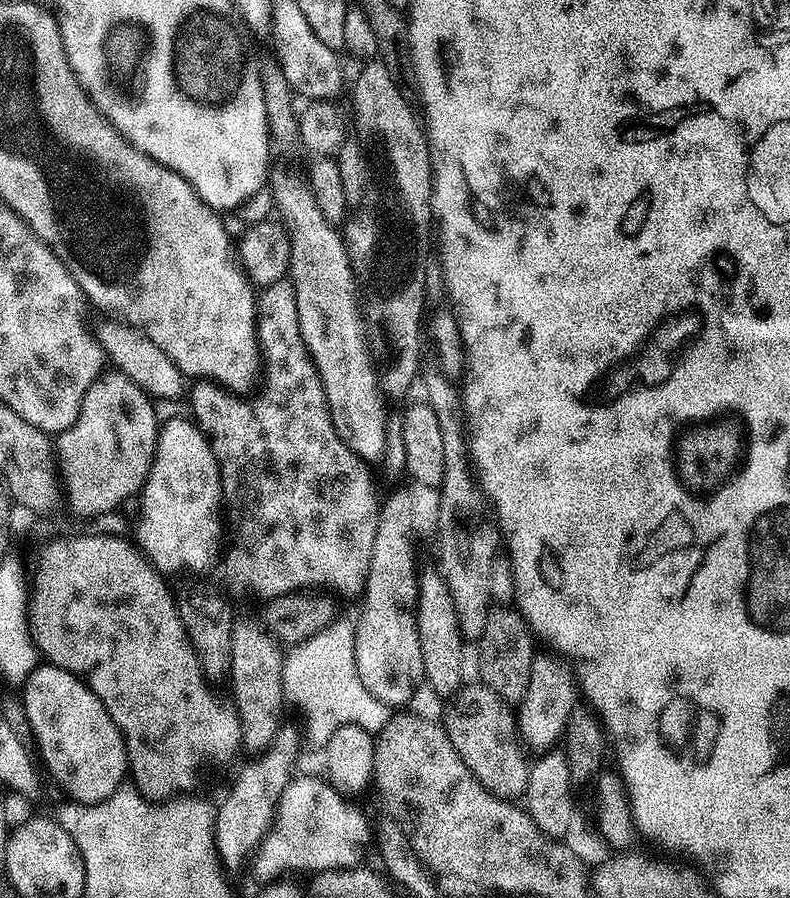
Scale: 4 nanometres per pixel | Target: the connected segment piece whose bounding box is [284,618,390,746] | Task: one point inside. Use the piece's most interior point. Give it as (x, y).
(321, 672)

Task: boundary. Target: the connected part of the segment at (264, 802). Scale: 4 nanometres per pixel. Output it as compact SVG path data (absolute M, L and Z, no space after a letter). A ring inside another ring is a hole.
M281 727L275 739L263 752L241 770L224 796L216 814L216 854L225 869L240 868L265 843L274 827L280 800L290 781L294 779L292 767L300 752L300 736L292 728Z

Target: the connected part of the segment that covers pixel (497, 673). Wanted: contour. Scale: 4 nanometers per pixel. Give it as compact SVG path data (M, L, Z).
M512 606L493 607L478 641L483 687L494 689L502 699L509 702L523 700L530 686L530 666L534 655L532 640L534 633L524 620L523 613Z

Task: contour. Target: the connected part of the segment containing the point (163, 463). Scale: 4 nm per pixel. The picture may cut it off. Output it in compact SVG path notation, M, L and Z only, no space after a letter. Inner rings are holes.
M176 416L160 424L160 437L156 440L156 456L148 471L142 489L144 509L140 512L140 525L136 528L135 543L141 552L160 569L169 574L178 568L204 568L216 560L220 552L220 535L225 535L222 523L222 497L220 495L220 467L203 432L191 419Z

